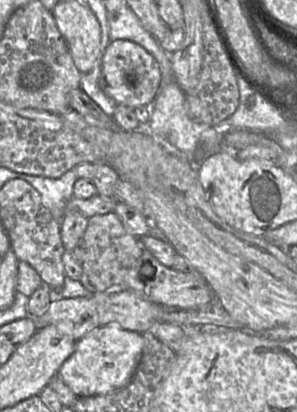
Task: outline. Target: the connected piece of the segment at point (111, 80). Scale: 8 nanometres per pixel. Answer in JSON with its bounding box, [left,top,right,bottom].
[100,40,163,106]

